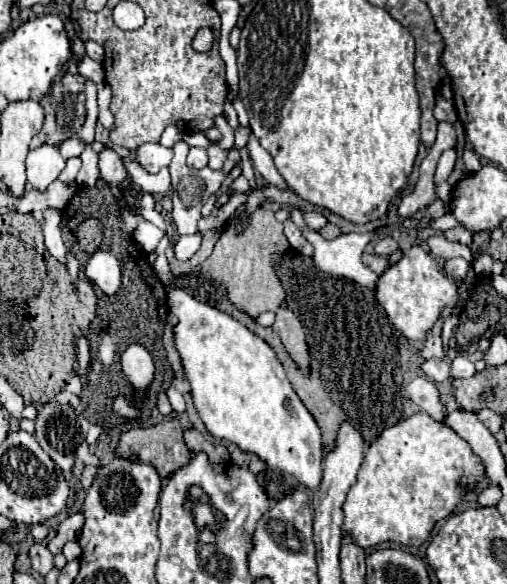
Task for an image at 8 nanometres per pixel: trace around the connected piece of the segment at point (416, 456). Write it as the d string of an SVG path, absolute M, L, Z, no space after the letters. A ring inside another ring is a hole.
M416 412L410 418L384 428L368 446L358 480L350 488L344 504L344 528L352 528L352 536L356 536L360 548L370 548L380 542L420 546L428 540L436 522L450 516L462 502L462 496L474 490L484 476L484 462L472 452L466 440L462 440L448 424L436 422L426 412Z

